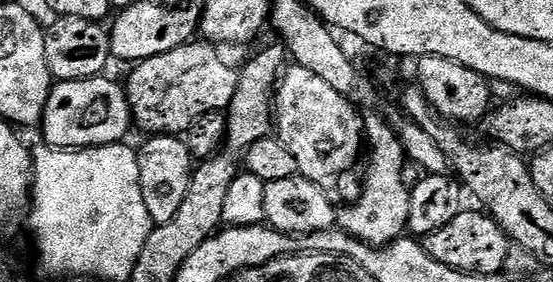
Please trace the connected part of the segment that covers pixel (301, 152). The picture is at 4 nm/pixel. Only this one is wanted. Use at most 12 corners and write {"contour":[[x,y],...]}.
{"contour":[[291,64],[274,94],[276,140],[331,187],[358,161],[364,117]]}

